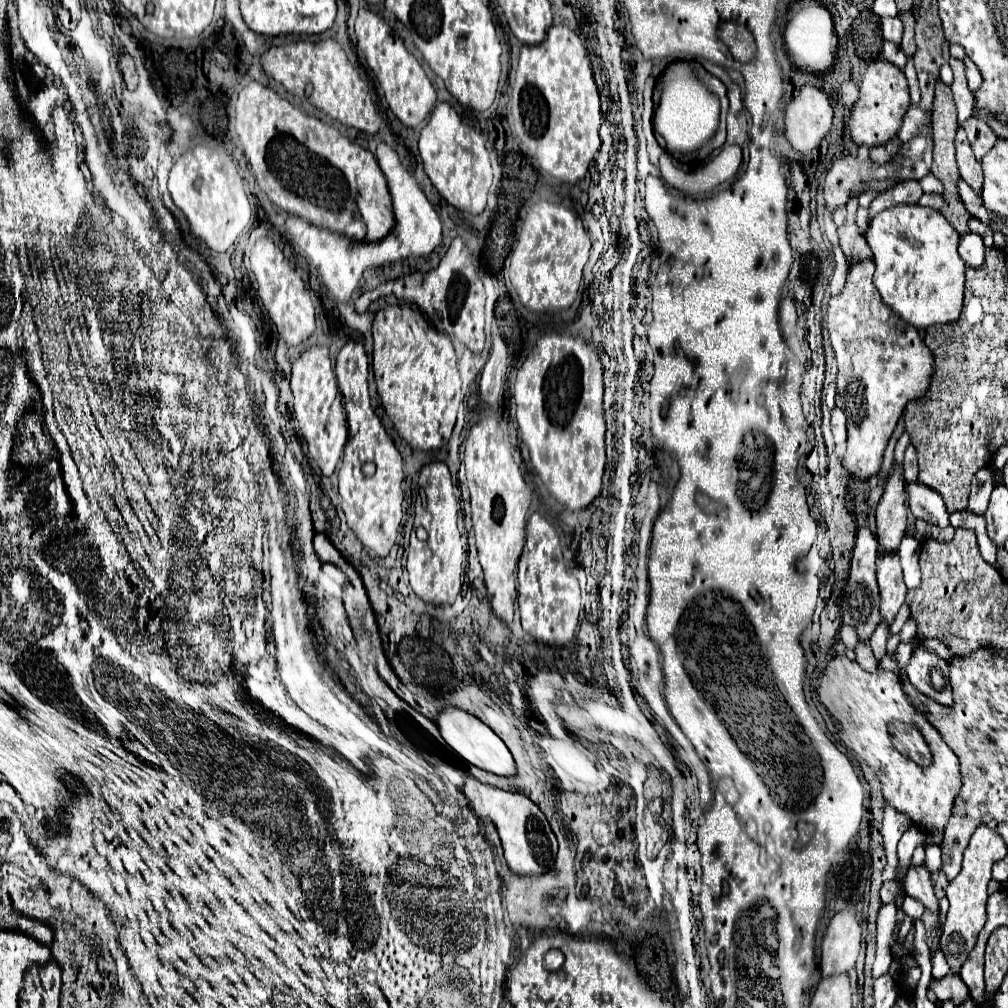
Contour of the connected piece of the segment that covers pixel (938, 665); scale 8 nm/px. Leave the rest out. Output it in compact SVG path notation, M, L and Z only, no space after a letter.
M922 646L916 648L906 666L906 674L908 674L910 682L928 698L932 698L944 706L952 704L948 662L942 660L938 654L930 652Z

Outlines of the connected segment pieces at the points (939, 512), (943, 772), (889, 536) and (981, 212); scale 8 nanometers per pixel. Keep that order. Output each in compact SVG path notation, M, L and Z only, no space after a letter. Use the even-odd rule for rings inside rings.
M920 482L908 484L908 506L916 518L926 520L938 528L946 528L950 524L942 496L936 490L930 490L930 486Z
M840 654L828 664L820 680L818 696L820 702L826 706L826 710L840 722L842 744L848 750L856 752L860 758L864 758L868 766L876 772L878 780L882 782L882 792L886 802L894 806L898 812L906 814L924 832L930 832L934 828L944 830L952 812L954 798L958 796L962 784L960 766L954 752L946 746L942 736L906 700L900 676L882 668L866 672L864 668L858 666L858 662L852 662L844 654ZM894 720L914 724L924 736L928 736L928 746L934 756L934 762L928 768L914 764L910 758L906 758L892 746L890 736L886 732L886 724Z
M902 466L894 470L894 474L886 482L886 490L880 498L880 504L876 508L876 538L878 538L878 552L880 554L894 554L900 546L900 540L904 538L906 532L906 482L902 478Z
M958 180L958 192L960 192L960 198L964 200L964 204L966 204L966 208L970 210L972 216L976 216L976 218L982 220L982 222L988 222L988 220L990 220L992 212L988 212L988 210L982 206L980 196L978 196L964 180Z

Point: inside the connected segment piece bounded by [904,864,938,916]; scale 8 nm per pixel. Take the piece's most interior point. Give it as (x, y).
(918, 885)

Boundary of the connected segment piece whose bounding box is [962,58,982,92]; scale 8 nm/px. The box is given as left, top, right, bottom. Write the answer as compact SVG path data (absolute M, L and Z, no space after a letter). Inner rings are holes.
M964 58L962 62L964 62L964 66L966 66L966 80L968 80L968 88L974 92L974 90L978 90L978 86L982 84L982 76L980 76L980 72L978 72L976 64L974 64L970 58Z

